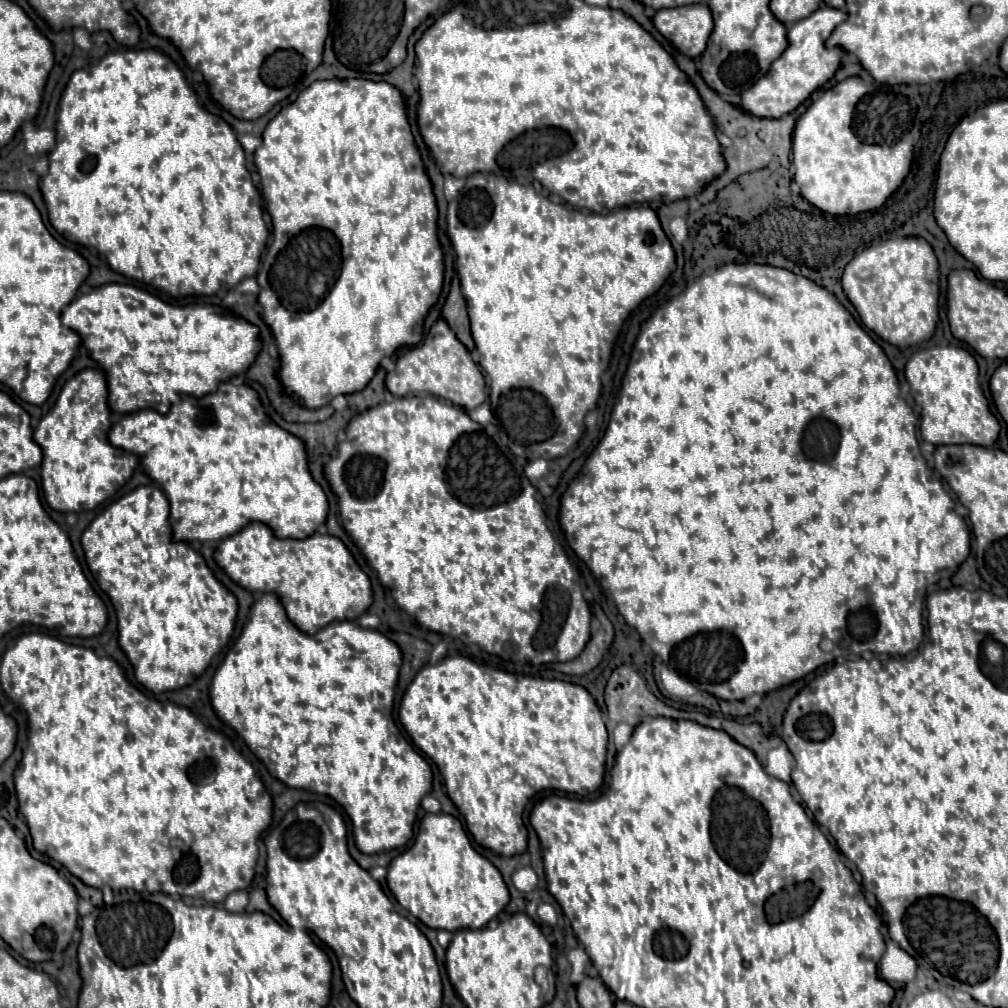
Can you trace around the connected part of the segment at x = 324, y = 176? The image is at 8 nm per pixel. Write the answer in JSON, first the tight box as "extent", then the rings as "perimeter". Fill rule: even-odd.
{"extent":[254,78,444,408],"perimeter":[[[364,78],[318,80],[310,84],[304,92],[300,92],[300,96],[292,104],[282,108],[270,120],[270,124],[262,134],[262,146],[256,148],[254,152],[254,164],[258,166],[266,210],[272,218],[272,242],[256,274],[256,280],[260,284],[258,294],[258,304],[262,306],[260,316],[274,336],[280,358],[280,380],[284,380],[284,388],[288,388],[292,396],[300,396],[300,404],[304,404],[304,408],[322,408],[330,404],[332,398],[338,394],[354,394],[364,390],[366,384],[372,380],[382,358],[392,356],[402,344],[406,346],[416,344],[422,336],[424,316],[438,300],[444,282],[442,248],[436,236],[438,210],[432,194],[432,184],[424,174],[420,154],[414,146],[400,90],[386,82],[372,82]]]}

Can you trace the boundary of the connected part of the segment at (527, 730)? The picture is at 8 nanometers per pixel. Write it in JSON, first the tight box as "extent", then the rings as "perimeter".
{"extent":[398,656,608,856],"perimeter":[[[448,656],[448,658],[440,660],[438,664],[424,666],[416,674],[416,678],[410,682],[406,694],[404,694],[402,702],[400,702],[398,716],[400,716],[400,722],[402,722],[404,730],[410,734],[412,742],[428,758],[432,758],[432,762],[438,766],[440,774],[444,776],[446,794],[454,802],[454,806],[460,810],[460,814],[464,816],[466,826],[468,826],[472,838],[480,846],[484,846],[484,848],[488,848],[488,850],[492,850],[492,852],[496,852],[500,856],[516,856],[516,854],[526,852],[526,828],[524,828],[524,822],[522,822],[522,812],[524,812],[524,806],[528,804],[528,800],[536,792],[549,790],[584,796],[584,794],[594,792],[602,784],[602,780],[604,780],[604,762],[606,762],[608,732],[606,732],[606,726],[604,726],[604,720],[602,720],[602,712],[596,706],[594,698],[582,686],[570,684],[570,682],[544,680],[544,678],[532,678],[532,676],[516,676],[516,674],[508,674],[508,672],[502,672],[502,670],[494,670],[490,666],[476,664],[476,662],[472,662],[470,658],[464,658],[464,656]]]}

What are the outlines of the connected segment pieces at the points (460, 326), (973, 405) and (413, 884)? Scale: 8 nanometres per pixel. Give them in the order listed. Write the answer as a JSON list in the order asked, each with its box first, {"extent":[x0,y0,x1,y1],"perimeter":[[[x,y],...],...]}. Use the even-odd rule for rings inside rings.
[{"extent":[442,284,476,358],"perimeter":[[[452,284],[450,292],[448,292],[448,298],[444,302],[444,308],[442,308],[442,318],[448,322],[448,326],[452,328],[452,332],[456,334],[456,338],[468,348],[468,352],[476,358],[476,348],[474,348],[474,342],[472,342],[472,336],[470,336],[470,324],[468,324],[468,314],[466,314],[466,304],[464,304],[464,298],[460,294],[460,288],[458,284]]]},{"extent":[906,346,1000,448],"perimeter":[[[958,346],[926,348],[912,354],[906,364],[910,394],[920,406],[920,436],[934,446],[942,444],[980,444],[990,448],[1000,432],[996,416],[988,410],[988,400],[978,384],[978,366],[970,352]]]},{"extent":[386,814,510,930],"perimeter":[[[450,814],[422,818],[414,844],[390,862],[386,882],[398,906],[434,930],[482,928],[510,900],[502,874],[472,848],[460,820]]]}]

